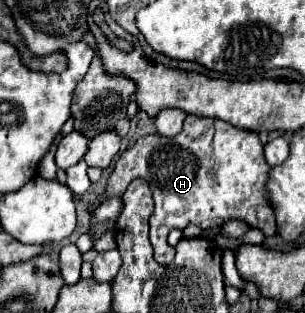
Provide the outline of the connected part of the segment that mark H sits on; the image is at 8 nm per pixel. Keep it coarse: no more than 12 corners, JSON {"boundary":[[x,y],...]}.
{"boundary":[[187,114],[115,162],[101,198],[147,180],[155,260],[173,228],[277,230],[257,132]]}

